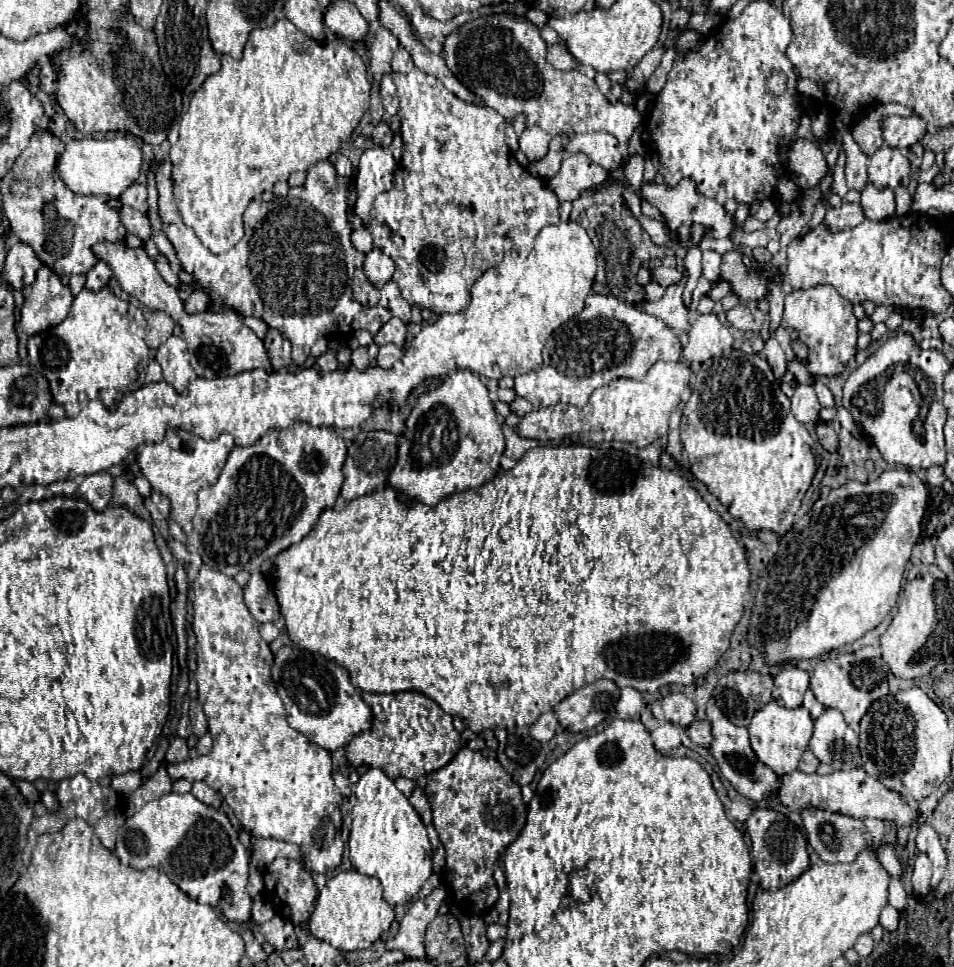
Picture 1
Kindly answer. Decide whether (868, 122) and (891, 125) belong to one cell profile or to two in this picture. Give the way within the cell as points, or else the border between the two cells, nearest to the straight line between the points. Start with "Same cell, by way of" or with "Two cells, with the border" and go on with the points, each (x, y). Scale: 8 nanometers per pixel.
Two cells, with the border (884, 145), (884, 141), (882, 138), (882, 120), (886, 116), (903, 114), (905, 117), (908, 117), (915, 115)

